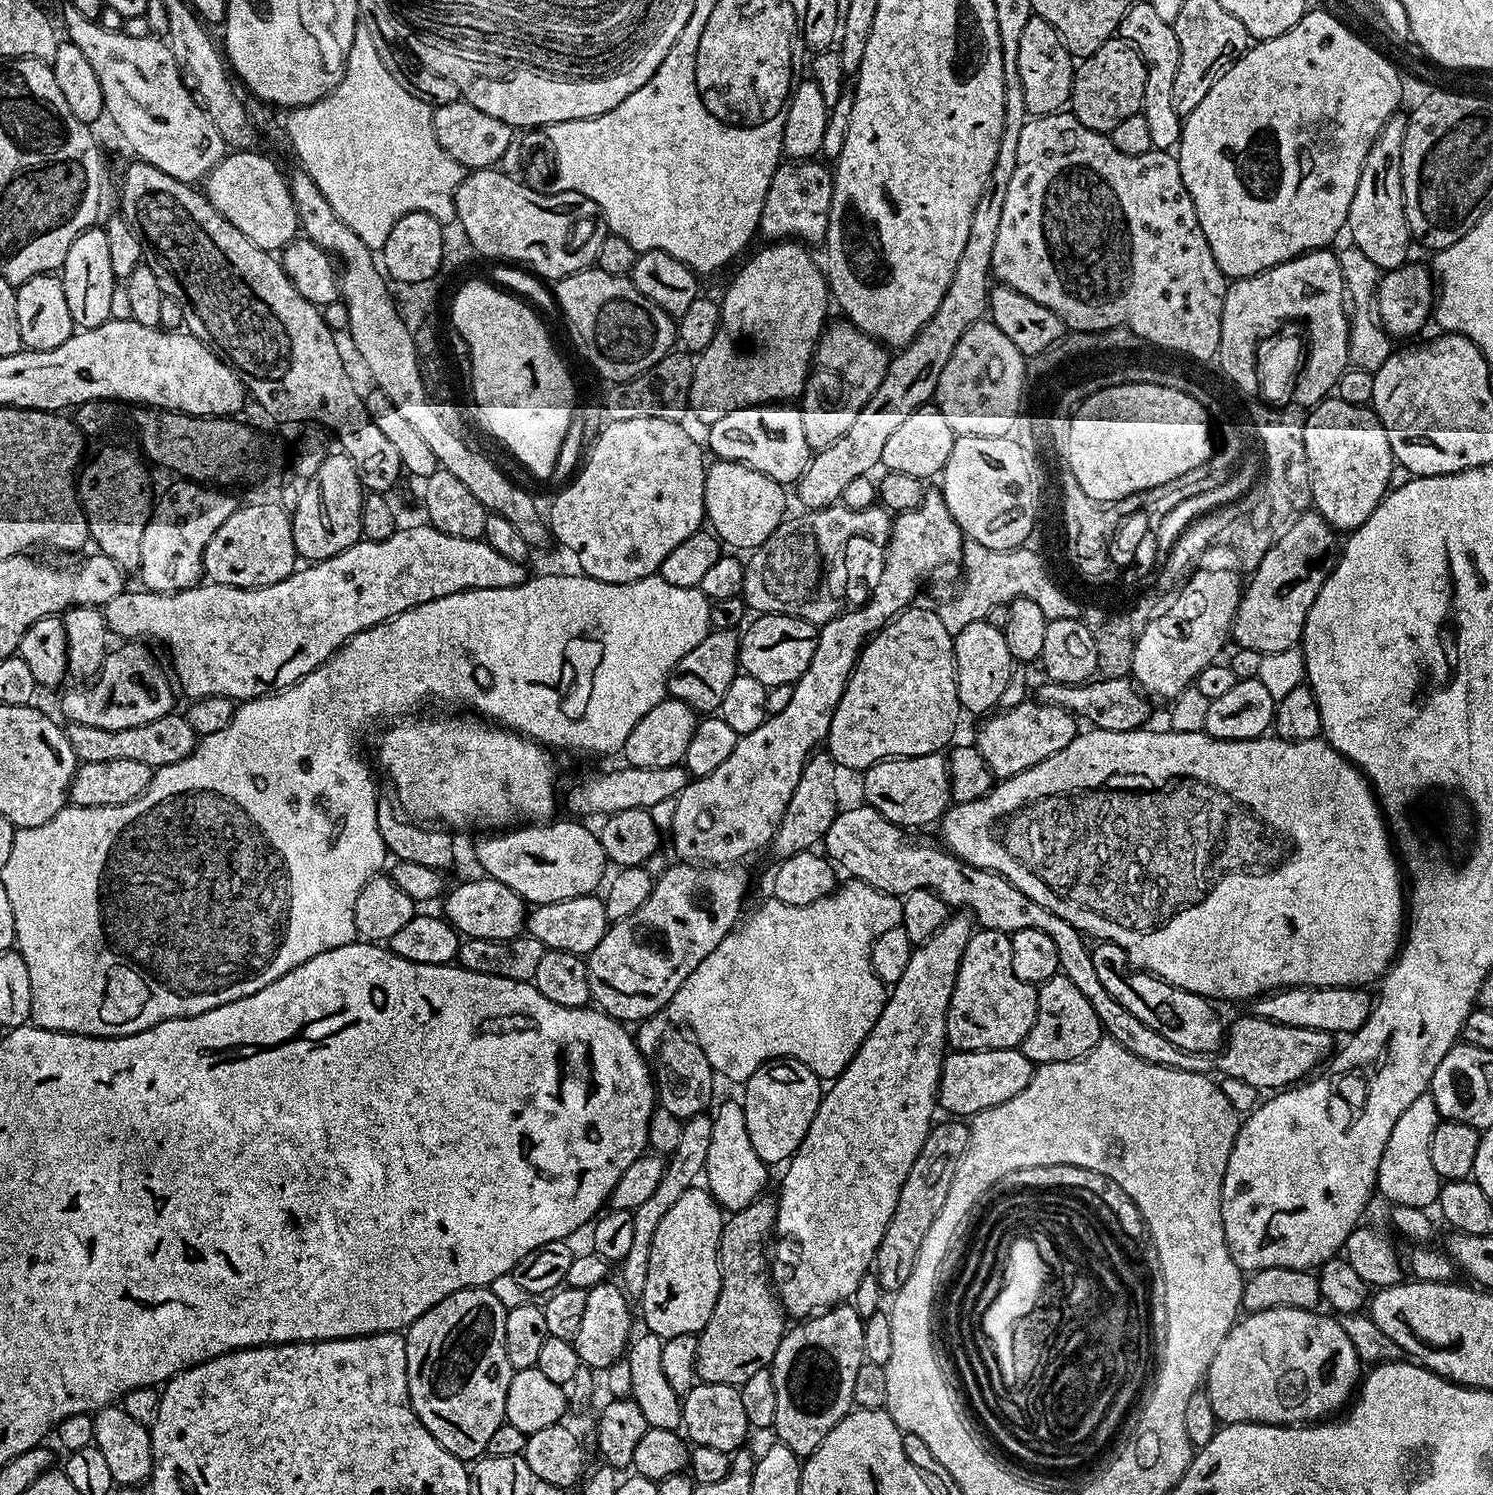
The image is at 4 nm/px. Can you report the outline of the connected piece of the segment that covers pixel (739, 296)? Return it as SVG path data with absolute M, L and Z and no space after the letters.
M768 242L763 245L736 273L732 276L732 281L728 284L728 289L724 292L724 297L719 297L720 306L720 325L704 351L695 357L692 369L692 385L688 391L688 402L691 411L696 411L696 416L704 426L714 423L718 418L722 418L730 410L735 408L746 408L757 404L767 404L769 402L788 402L791 396L799 397L804 391L804 383L808 381L808 370L812 367L812 355L816 352L816 343L820 340L820 333L826 326L824 315L830 308L830 289L825 276L818 265L812 261L812 256L807 247L800 242Z

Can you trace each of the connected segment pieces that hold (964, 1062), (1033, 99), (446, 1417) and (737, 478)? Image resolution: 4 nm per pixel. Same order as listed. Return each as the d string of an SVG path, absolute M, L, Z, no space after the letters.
M1019 1047L1015 1048L991 1048L990 1050L978 1050L977 1052L957 1052L955 1050L949 1051L944 1058L944 1065L940 1071L940 1090L938 1093L938 1104L941 1109L945 1108L945 1113L951 1114L956 1118L971 1118L979 1114L982 1110L990 1110L994 1106L998 1106L1002 1102L1006 1102L1010 1098L1014 1098L1018 1094L1022 1094L1022 1090L1026 1090L1026 1086L1032 1081L1032 1073L1034 1065L1032 1061L1027 1060L1023 1051Z
M1033 14L1022 30L1022 42L1018 42L1018 74L1022 78L1026 106L1032 116L1059 112L1071 101L1074 58L1060 41L1054 26L1041 16Z
M488 1286L463 1288L426 1310L404 1336L412 1409L432 1437L465 1462L481 1459L494 1430L506 1423L506 1394L514 1371L506 1358L507 1313Z
M716 460L707 465L704 474L704 514L711 531L729 549L745 548L751 550L762 546L770 534L785 519L784 513L785 485L779 484L753 468L744 464L735 464L729 460Z

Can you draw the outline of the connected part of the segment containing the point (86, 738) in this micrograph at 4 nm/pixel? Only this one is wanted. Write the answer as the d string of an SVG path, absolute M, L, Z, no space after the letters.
M184 714L163 716L146 726L130 726L126 730L98 730L98 726L69 723L66 731L80 764L118 762L118 758L126 758L129 762L146 762L146 766L155 770L174 762L182 762L196 749L198 743L196 731Z

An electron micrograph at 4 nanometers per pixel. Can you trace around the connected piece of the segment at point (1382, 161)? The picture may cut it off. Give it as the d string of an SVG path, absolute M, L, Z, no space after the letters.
M1400 114L1391 116L1384 123L1384 129L1370 146L1370 154L1366 154L1358 190L1354 190L1354 202L1350 202L1348 211L1346 228L1349 233L1352 231L1351 243L1381 270L1401 268L1409 259L1410 233L1402 190L1402 142L1407 125L1407 119Z

